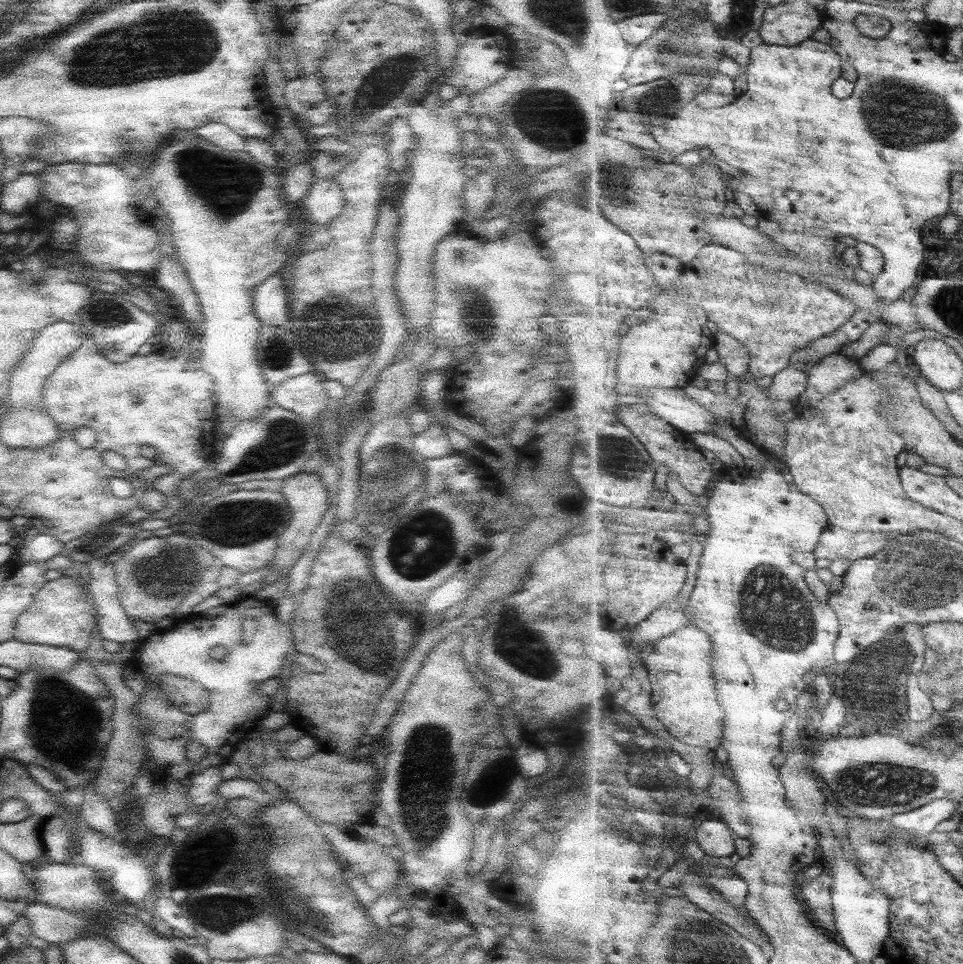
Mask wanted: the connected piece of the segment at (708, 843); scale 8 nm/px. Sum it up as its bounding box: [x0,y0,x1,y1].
[695,819,736,858]

